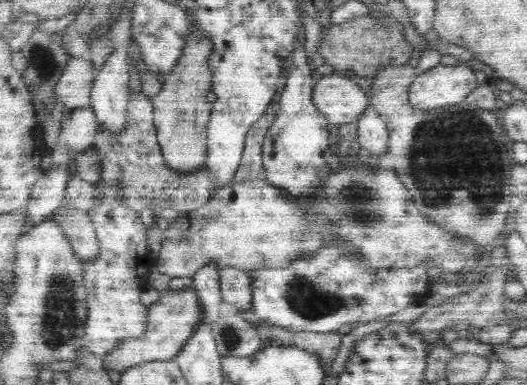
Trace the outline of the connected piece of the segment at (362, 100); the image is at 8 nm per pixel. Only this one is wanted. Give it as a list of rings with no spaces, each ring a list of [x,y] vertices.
[[[333,72],[314,85],[312,102],[334,130],[340,125],[357,123],[361,114],[371,108],[370,98],[352,76]]]

